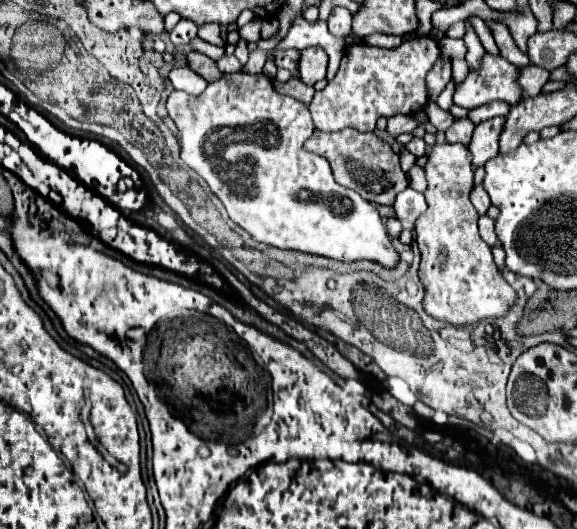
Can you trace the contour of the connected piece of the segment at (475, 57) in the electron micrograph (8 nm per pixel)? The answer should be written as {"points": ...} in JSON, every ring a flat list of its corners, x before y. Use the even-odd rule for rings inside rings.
{"points":[[465,20,465,28,467,28,467,32,465,32,463,40,465,40,465,46,467,46,467,52,465,52,467,66,471,70,473,68,481,68,481,60,485,56,485,48,483,48,483,44,481,44,479,36,475,34,475,28,473,28,473,24,469,20]]}

